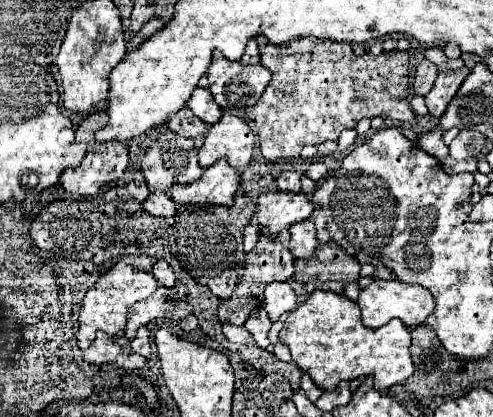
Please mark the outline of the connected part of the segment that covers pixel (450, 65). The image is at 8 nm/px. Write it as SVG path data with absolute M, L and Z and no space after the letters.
M433 46L433 48L427 48L425 52L425 58L431 60L439 70L457 70L457 68L463 68L463 60L457 58L457 60L449 60L443 50L439 46Z

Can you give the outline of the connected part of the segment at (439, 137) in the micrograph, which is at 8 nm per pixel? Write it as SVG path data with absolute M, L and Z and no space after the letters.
M433 128L425 134L421 134L417 140L417 146L421 146L425 152L429 152L431 156L435 156L441 161L449 155L448 147L443 142L443 132L439 128Z

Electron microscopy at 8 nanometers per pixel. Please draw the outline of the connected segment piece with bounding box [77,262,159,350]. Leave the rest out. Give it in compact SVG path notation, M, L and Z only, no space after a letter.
M117 262L107 274L103 274L89 290L83 302L83 310L79 312L79 330L77 330L77 340L79 340L79 348L85 350L93 344L95 332L107 332L107 334L123 334L125 330L125 320L127 320L127 312L129 308L139 302L149 298L155 290L159 288L157 280L153 278L151 272L143 272L137 270L125 262Z

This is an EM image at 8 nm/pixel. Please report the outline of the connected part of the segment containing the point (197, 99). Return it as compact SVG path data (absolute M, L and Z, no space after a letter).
M195 88L187 106L207 124L215 124L221 118L221 108L215 104L213 94L207 88Z

